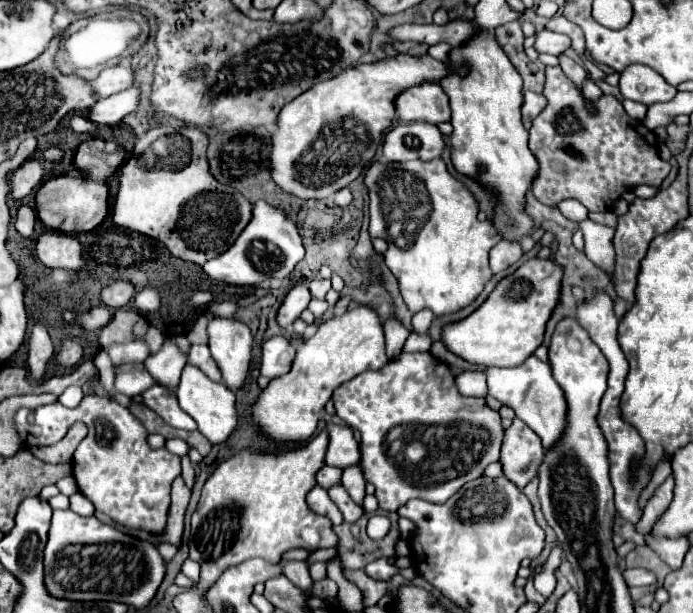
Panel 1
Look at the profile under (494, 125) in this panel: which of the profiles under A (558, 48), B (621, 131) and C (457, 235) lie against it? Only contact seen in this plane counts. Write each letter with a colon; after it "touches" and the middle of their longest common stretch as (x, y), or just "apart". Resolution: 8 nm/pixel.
A: apart
B: touches (534, 157)
C: touches (496, 228)

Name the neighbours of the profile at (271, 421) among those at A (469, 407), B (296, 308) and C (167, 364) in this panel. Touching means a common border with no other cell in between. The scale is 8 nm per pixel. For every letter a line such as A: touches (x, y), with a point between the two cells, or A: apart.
A: touches (358, 375)
B: apart
C: apart

